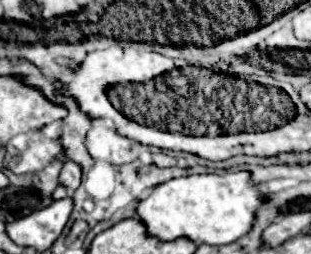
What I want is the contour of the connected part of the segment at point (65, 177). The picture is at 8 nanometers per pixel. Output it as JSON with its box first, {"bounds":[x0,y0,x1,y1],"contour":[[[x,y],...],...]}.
{"bounds":[59,161,83,193],"contour":[[[65,161],[59,177],[61,177],[61,183],[69,189],[69,193],[73,193],[81,185],[81,175],[83,175],[83,167],[79,163]]]}

